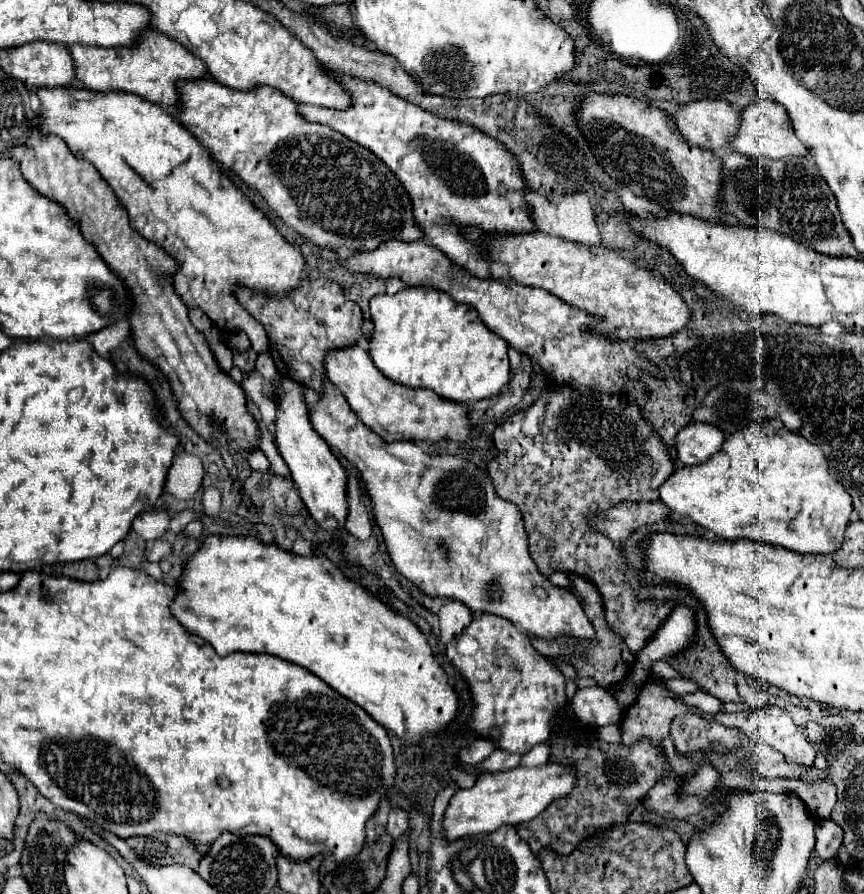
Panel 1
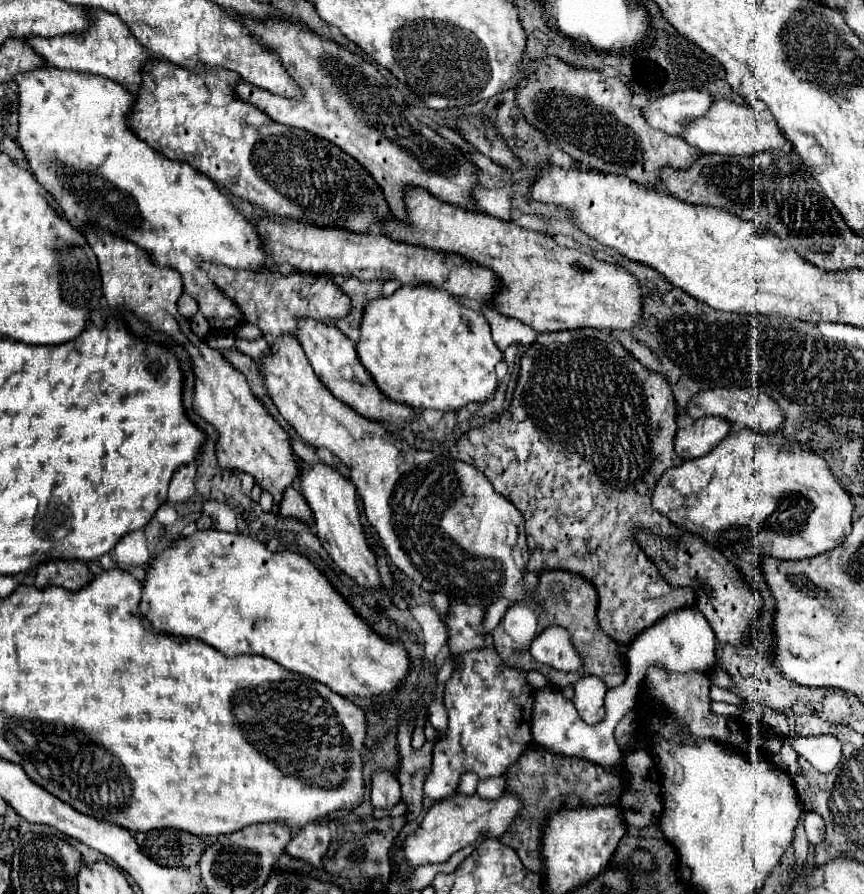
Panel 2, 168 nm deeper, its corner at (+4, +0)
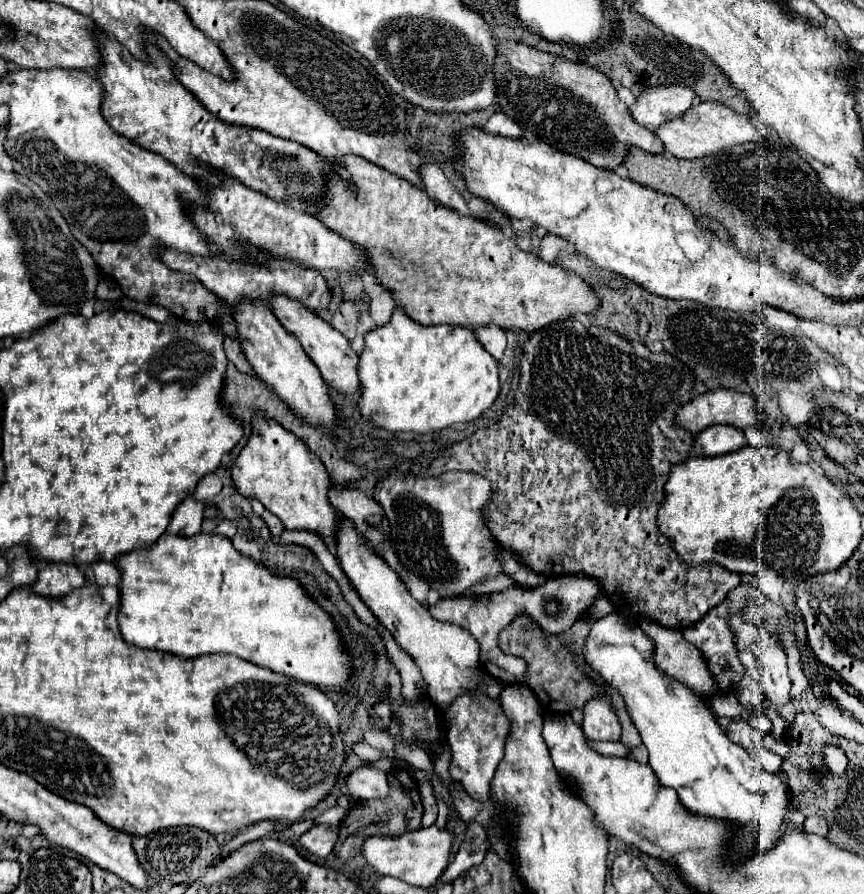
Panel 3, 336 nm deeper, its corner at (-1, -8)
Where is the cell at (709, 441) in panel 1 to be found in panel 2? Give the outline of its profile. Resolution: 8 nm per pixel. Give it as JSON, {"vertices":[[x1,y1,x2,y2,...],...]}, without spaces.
{"vertices":[[704,416,692,424,692,428,680,428,676,432,676,452,680,458,706,456,718,442,730,432,730,424,716,416]]}

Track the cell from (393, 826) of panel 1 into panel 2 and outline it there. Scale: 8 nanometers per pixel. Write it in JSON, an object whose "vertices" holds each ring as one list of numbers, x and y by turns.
{"vertices":[[378,772,372,778,372,806,374,810,392,810,400,800,400,784,390,772]]}

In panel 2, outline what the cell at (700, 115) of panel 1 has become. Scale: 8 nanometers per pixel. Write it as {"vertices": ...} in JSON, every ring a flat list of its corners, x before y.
{"vertices":[[684,90,672,92,656,102,650,102,642,112,648,124,672,136,680,136,684,126,698,120,698,116,710,110,714,98,704,90]]}

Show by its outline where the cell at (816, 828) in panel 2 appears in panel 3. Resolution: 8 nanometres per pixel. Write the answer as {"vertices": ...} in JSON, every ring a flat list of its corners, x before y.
{"vertices":[[809,816,803,822,803,830,805,832,813,832,819,836,827,836,827,820,823,820,823,816]]}

